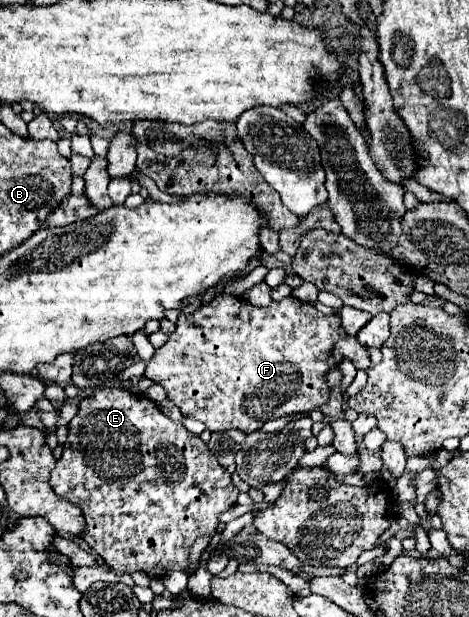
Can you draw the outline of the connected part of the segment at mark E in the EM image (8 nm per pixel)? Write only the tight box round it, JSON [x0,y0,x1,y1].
[50,386,240,578]

